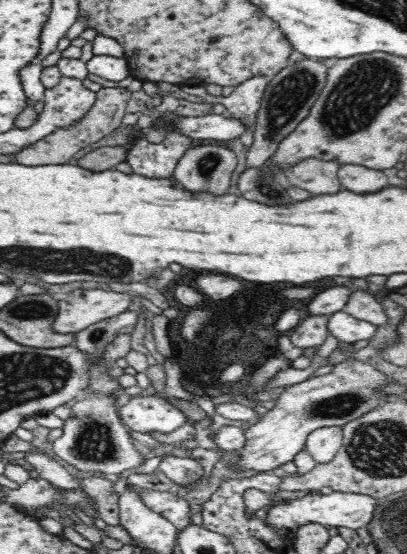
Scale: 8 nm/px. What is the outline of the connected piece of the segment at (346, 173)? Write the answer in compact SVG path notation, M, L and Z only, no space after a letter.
M340 164L337 176L345 190L351 190L355 194L373 194L383 190L389 182L387 176L381 170L365 168L358 164Z

